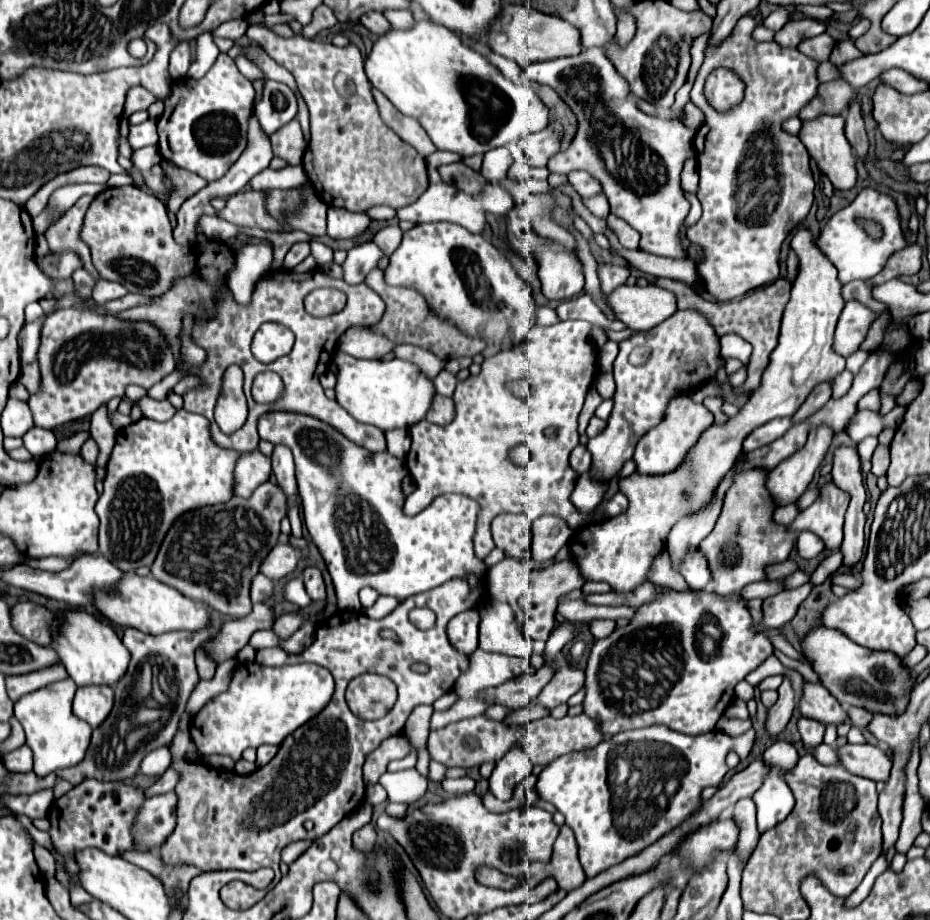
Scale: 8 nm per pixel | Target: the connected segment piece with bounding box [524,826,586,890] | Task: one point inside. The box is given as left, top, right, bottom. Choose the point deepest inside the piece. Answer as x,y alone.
564,867

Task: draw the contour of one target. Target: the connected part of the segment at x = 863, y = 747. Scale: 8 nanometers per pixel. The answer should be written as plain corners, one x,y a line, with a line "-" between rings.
846,742
844,746
838,746
836,752
840,758
840,764
844,764
844,768
850,774
864,776
874,782
888,782
892,760
886,756
884,750
870,744

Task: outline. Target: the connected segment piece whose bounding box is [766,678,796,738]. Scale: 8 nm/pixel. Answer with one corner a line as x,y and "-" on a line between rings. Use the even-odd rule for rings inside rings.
784,678
782,686
778,688
778,694
780,694
780,698
772,708
768,708
768,720
766,720
766,732
772,738
776,738
786,728
786,724
792,716
792,710
796,706
794,704
794,690
792,690
788,678

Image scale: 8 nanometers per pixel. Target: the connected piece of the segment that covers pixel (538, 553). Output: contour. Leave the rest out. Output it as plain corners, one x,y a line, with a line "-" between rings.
540,516
532,522
532,552
534,560
550,560
570,540
570,526
556,516

